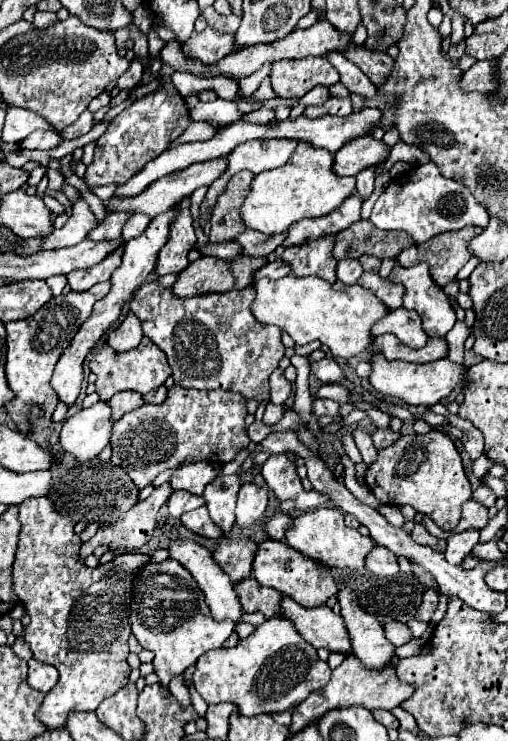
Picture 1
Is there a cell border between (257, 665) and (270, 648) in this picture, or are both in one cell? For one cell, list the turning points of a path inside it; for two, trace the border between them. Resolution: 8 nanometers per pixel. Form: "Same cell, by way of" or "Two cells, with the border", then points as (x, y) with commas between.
Same cell, by way of (260, 655)

